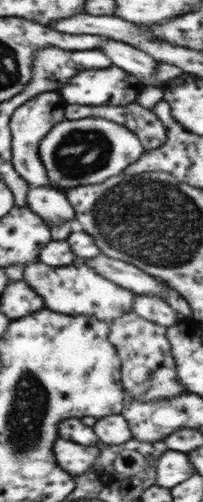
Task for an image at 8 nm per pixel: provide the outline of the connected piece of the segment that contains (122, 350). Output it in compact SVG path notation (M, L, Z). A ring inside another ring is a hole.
M133 311L123 316L116 316L109 323L108 339L121 359L121 382L124 391L131 393L141 403L155 399L170 399L187 392L179 382L166 330L166 326L155 324Z

